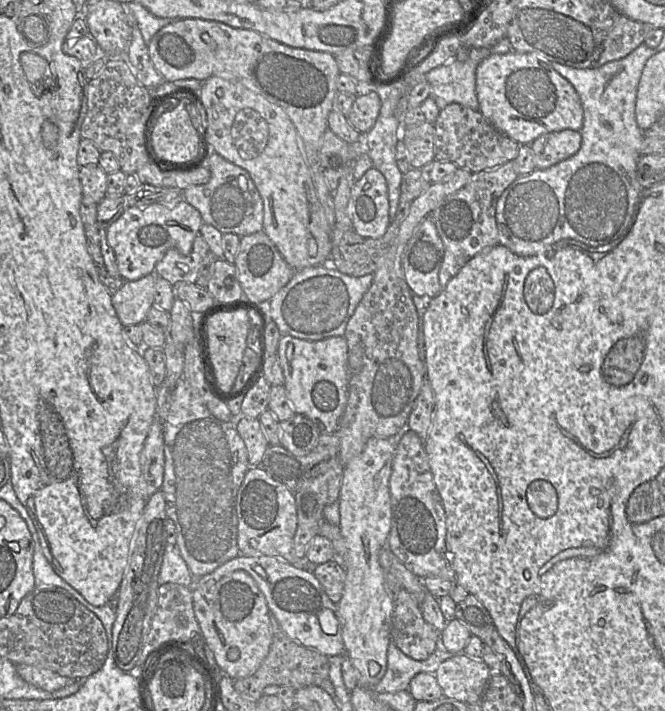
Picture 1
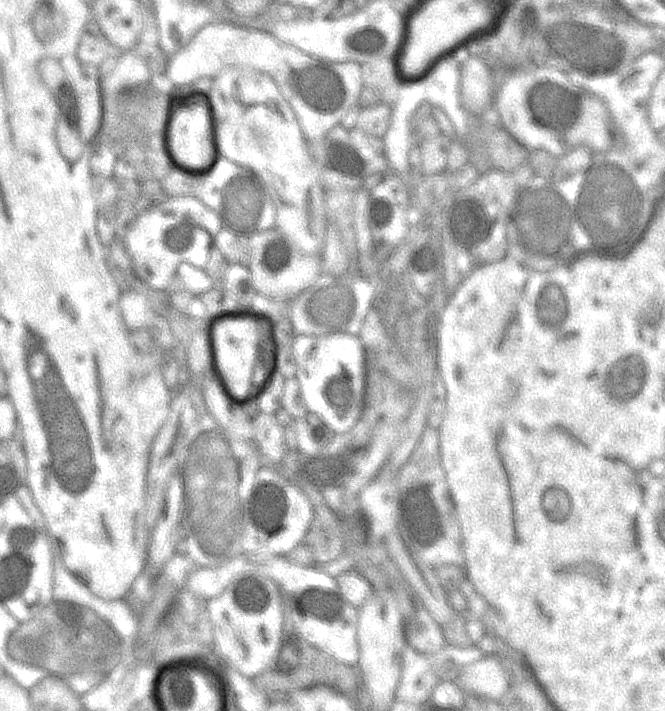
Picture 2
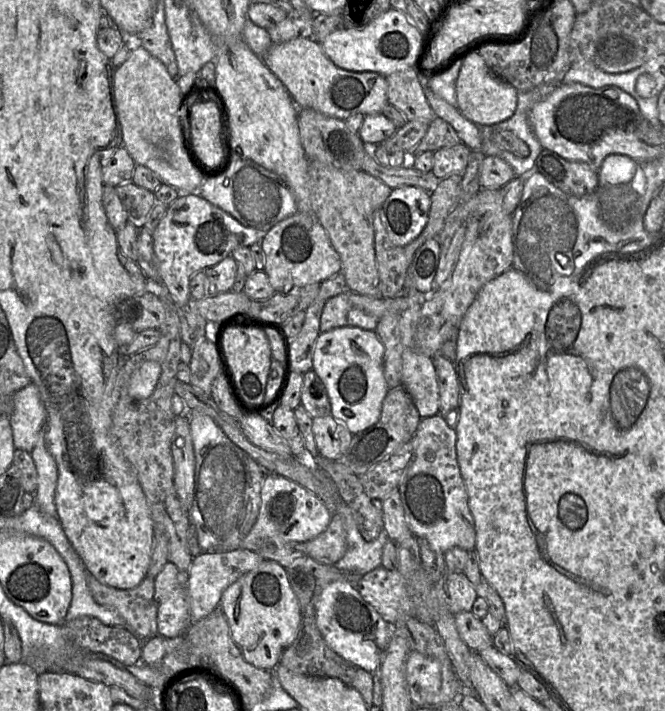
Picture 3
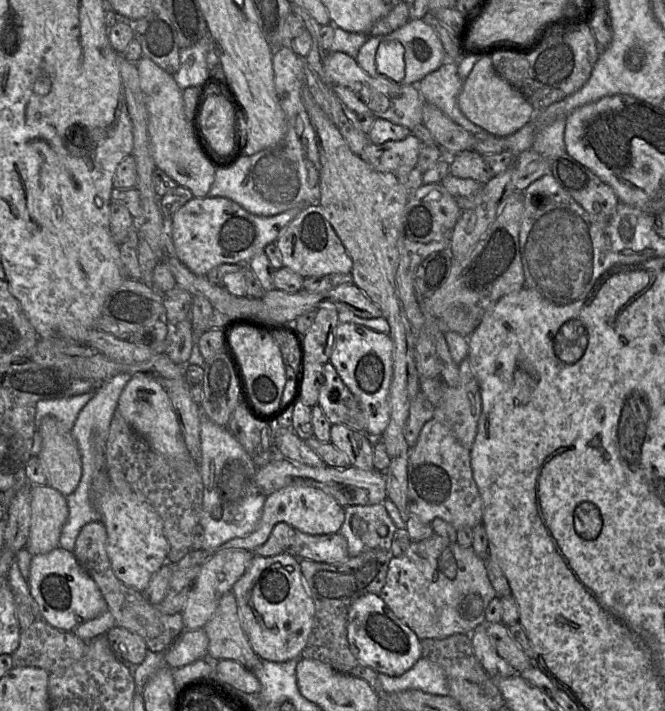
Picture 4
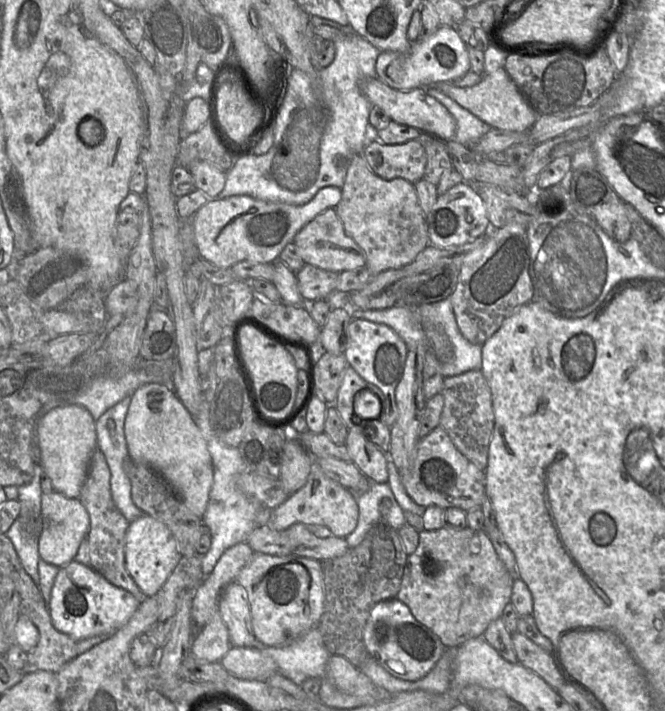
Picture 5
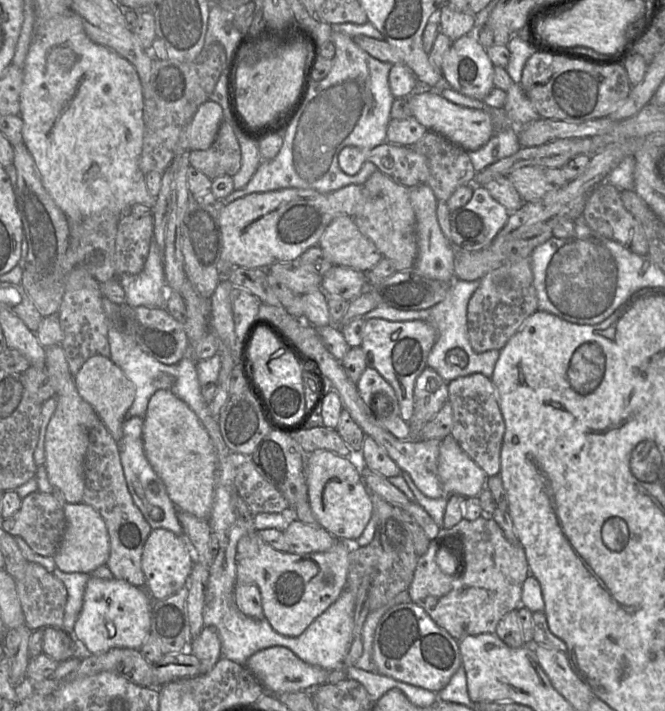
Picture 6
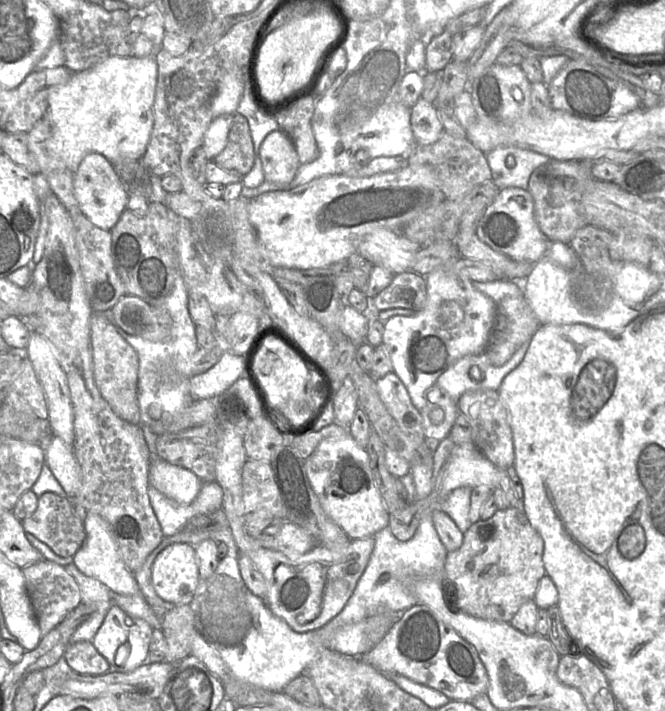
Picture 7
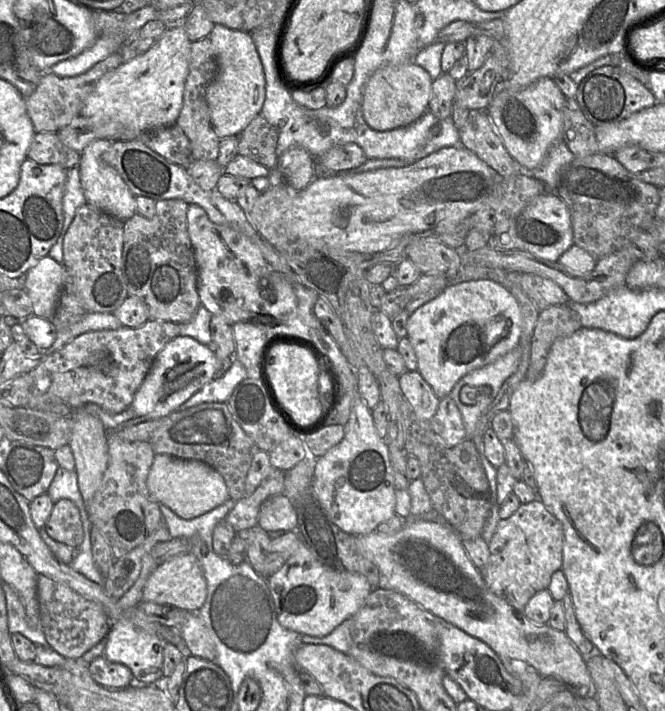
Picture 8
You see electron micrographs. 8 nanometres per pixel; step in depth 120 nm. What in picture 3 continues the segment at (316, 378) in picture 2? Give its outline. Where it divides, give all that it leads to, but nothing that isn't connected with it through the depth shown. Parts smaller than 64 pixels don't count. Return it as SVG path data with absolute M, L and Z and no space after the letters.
M338 327L318 336L313 352L312 370L324 383L331 405L331 416L342 423L352 434L358 434L371 427L381 416L382 404L389 392L384 376L385 348L375 331L359 327Z

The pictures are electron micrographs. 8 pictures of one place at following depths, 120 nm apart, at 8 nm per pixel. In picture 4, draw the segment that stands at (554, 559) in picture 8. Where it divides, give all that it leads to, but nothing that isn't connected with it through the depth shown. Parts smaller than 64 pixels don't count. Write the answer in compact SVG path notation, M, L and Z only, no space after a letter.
M433 533L425 540L412 542L405 554L391 559L386 583L379 596L395 616L422 640L446 638L458 633L470 635L486 621L485 610L497 593L488 578L486 560L478 556L472 546L464 547Z

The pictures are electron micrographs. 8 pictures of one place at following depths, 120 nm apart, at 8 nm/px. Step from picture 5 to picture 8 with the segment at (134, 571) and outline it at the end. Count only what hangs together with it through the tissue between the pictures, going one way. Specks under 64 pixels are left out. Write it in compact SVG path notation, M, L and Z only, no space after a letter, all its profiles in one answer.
M189 552L158 564L146 582L142 599L170 608L197 612L203 606L206 596L207 582L203 568L199 559Z

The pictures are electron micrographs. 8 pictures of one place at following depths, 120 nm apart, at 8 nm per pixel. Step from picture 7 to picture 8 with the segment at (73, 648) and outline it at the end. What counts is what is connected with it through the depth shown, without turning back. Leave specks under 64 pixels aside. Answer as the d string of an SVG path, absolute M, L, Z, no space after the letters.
M105 655L96 657L89 663L89 671L93 679L110 689L126 688L135 685L131 669L123 664L115 663Z

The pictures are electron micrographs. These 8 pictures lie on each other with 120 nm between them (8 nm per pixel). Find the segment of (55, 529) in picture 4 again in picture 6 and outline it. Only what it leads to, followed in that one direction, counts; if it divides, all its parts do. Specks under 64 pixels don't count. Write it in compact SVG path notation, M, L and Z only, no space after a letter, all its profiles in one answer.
M65 503L66 529L55 555L52 557L56 566L64 572L85 573L91 575L101 566L106 566L110 554L110 539L102 516L90 505Z

